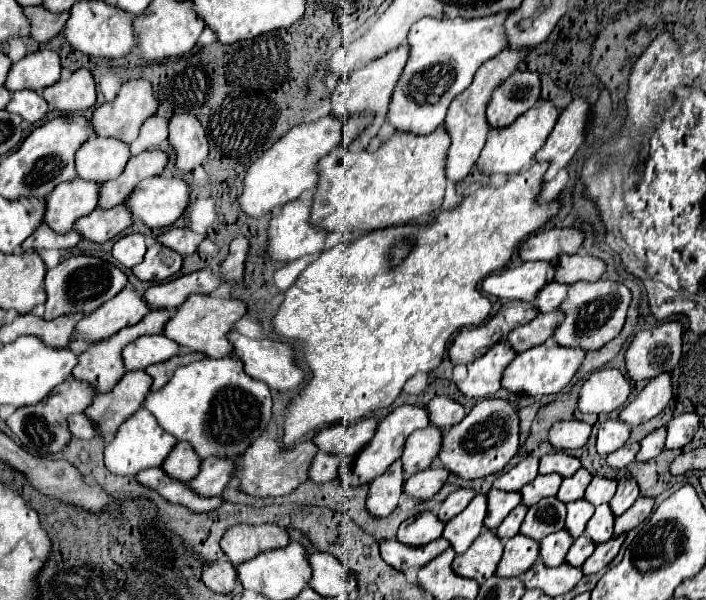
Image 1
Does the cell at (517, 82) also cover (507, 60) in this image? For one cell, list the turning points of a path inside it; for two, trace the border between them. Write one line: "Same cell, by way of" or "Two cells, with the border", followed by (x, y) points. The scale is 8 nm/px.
Two cells, with the border (491, 128), (486, 121), (488, 101), (494, 89), (520, 68)

